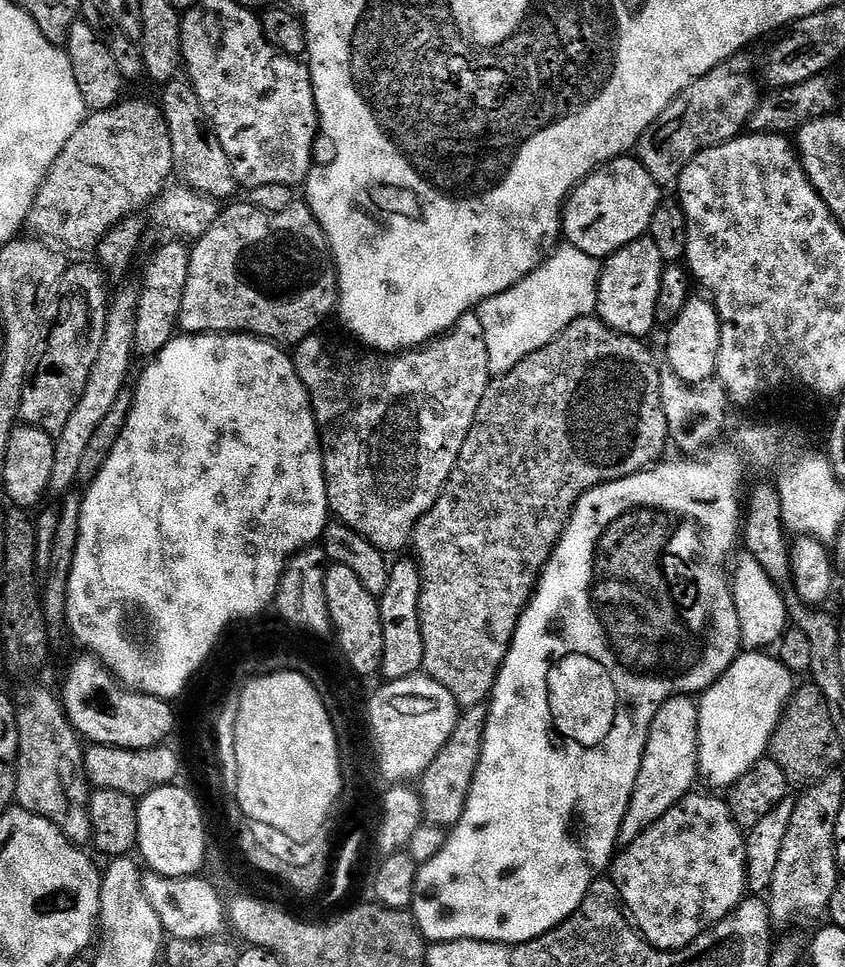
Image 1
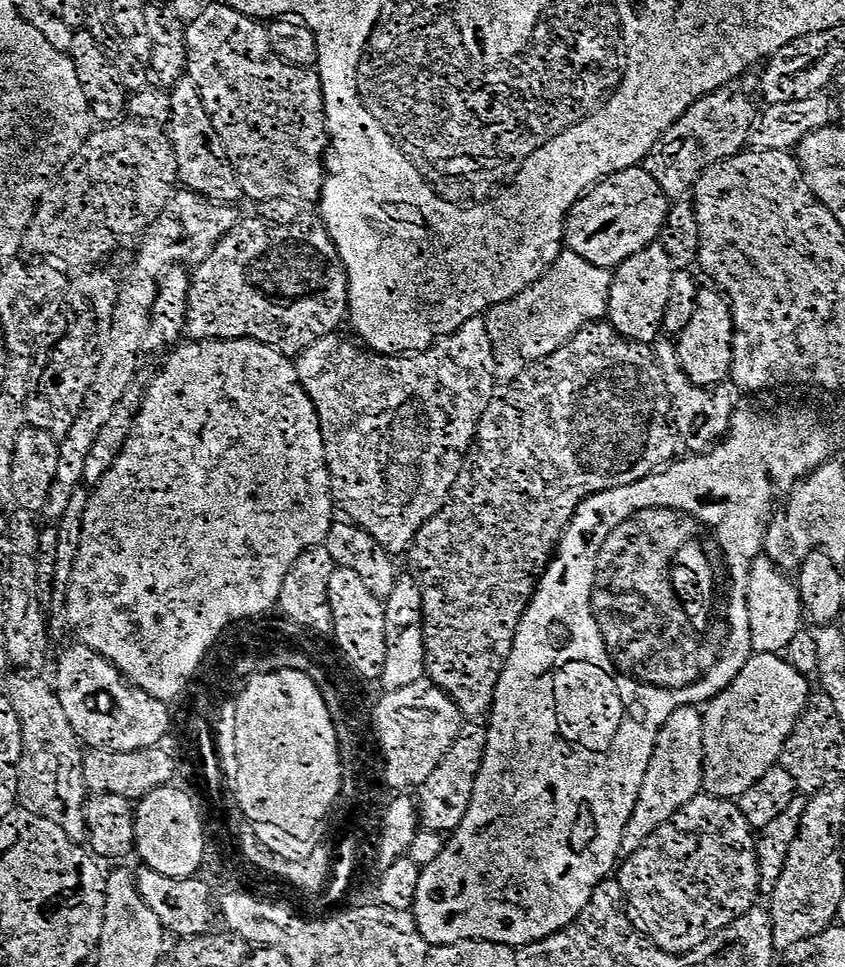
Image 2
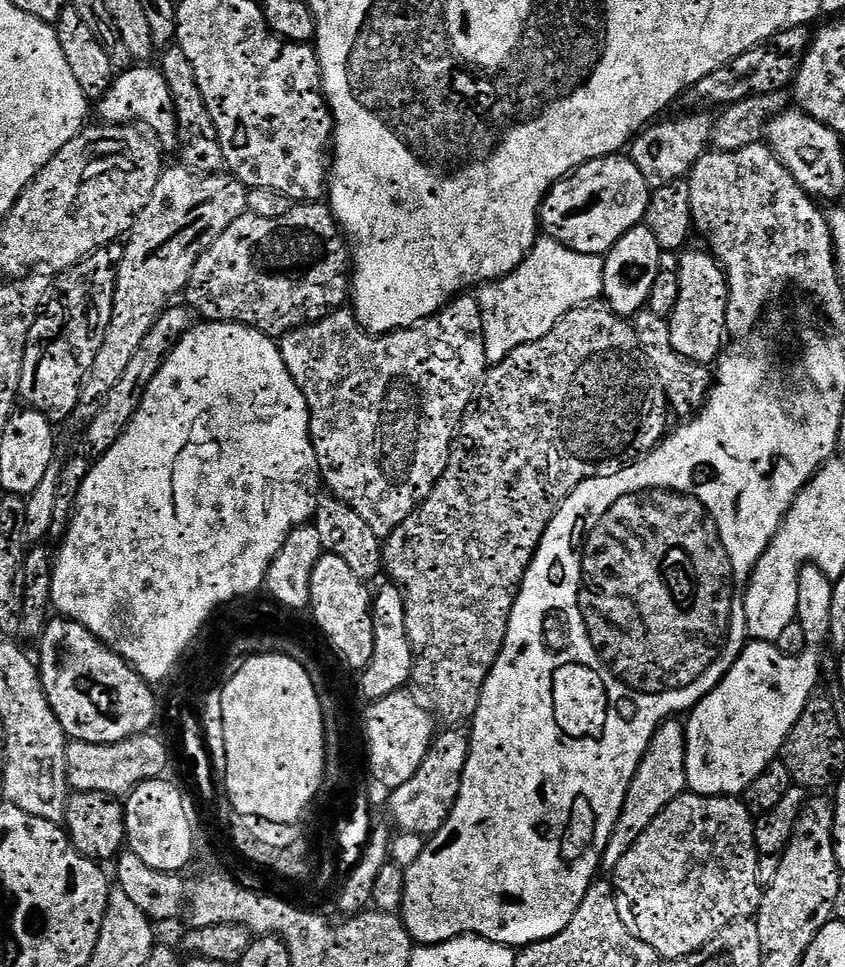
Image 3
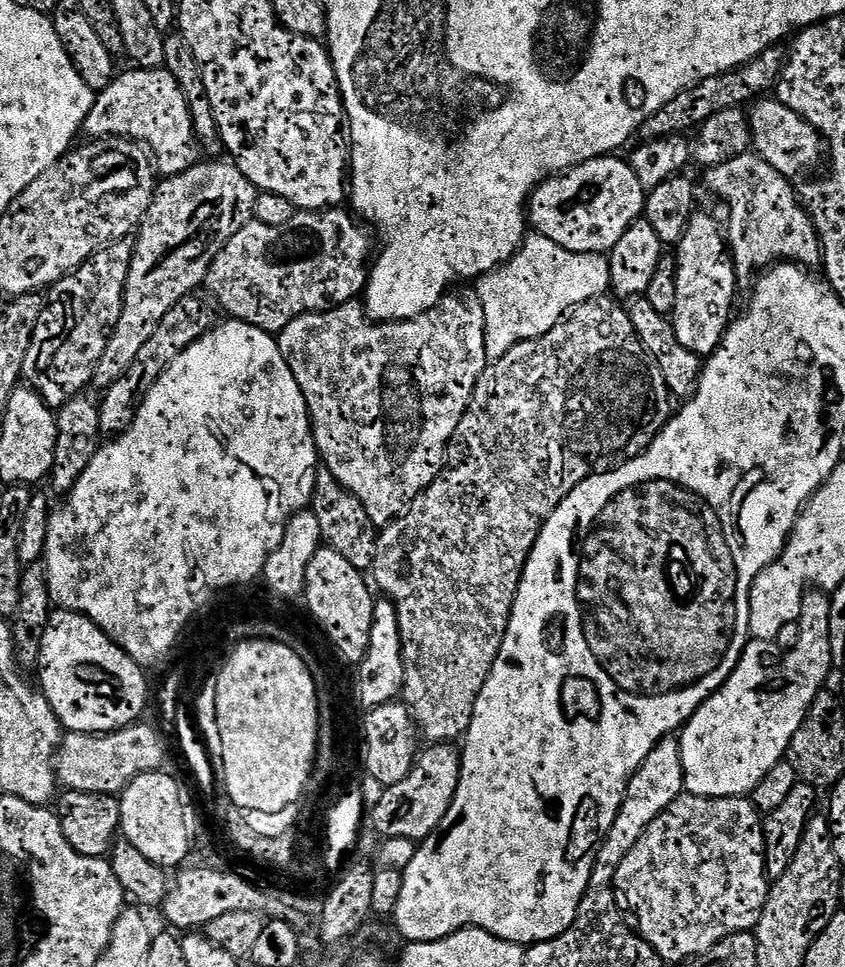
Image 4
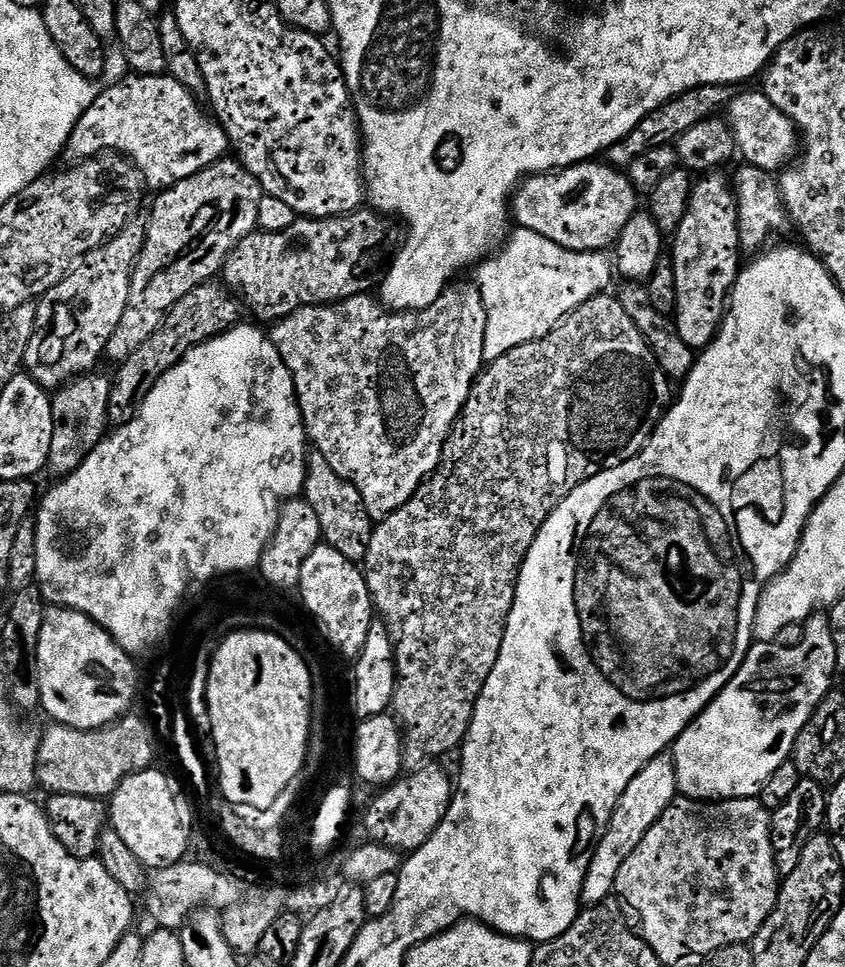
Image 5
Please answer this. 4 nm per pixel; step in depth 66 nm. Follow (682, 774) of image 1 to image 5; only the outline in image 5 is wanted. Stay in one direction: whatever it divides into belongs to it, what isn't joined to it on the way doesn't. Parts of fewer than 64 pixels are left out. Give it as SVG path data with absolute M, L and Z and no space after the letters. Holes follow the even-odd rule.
M671 755L656 756L649 764L642 766L642 770L638 770L630 786L626 786L622 798L618 798L618 806L610 818L608 829L601 834L595 848L592 849L590 866L580 891L580 899L585 905L603 905L607 901L604 899L615 893L618 870L622 870L622 862L626 862L626 858L634 854L638 842L646 838L646 830L650 830L650 826L654 826L654 822L662 818L662 814L677 796L676 771Z

